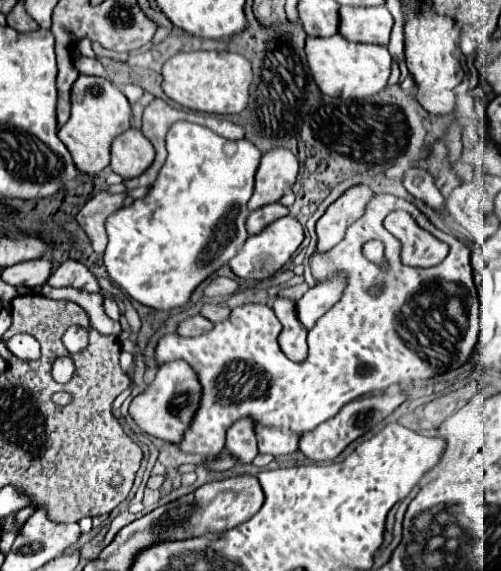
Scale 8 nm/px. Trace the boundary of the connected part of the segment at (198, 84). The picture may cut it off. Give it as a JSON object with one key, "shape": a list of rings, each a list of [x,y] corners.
{"shape":[[[180,52],[162,66],[162,92],[176,104],[208,114],[238,114],[248,102],[250,62],[234,52]]]}

